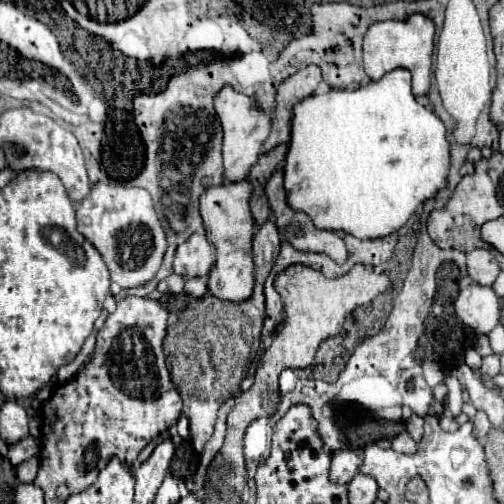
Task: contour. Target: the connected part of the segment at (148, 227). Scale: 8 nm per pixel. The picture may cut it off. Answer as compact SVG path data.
M94 184L92 192L76 208L78 232L94 244L120 288L136 288L152 280L166 252L166 236L156 216L152 196L144 188Z

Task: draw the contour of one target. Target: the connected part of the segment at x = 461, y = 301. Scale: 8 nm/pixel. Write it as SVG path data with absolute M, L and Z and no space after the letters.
M470 284L456 298L458 318L478 334L488 334L500 320L500 298L492 286Z

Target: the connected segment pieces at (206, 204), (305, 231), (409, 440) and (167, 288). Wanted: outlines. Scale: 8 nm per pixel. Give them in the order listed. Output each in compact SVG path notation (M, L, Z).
M248 180L210 186L200 196L200 214L204 220L204 228L210 242L218 250L218 260L212 266L208 278L208 292L220 300L242 302L250 298L250 292L254 290L254 262L250 254L250 244L254 236L254 218L250 212L250 196L252 196L252 184Z
M278 168L272 174L272 178L268 180L268 184L266 184L266 196L268 196L270 208L272 208L274 216L276 216L276 228L280 232L280 238L282 240L288 240L300 252L320 252L320 254L328 254L336 264L344 264L346 262L348 252L346 252L344 240L336 232L332 232L332 230L318 230L304 212L296 212L296 210L292 210L288 206L288 202L286 202L286 190L284 190L284 172L282 172L282 168Z
M402 432L396 438L392 438L392 450L402 454L414 454L418 452L418 442L408 432Z
M170 274L166 280L162 280L162 282L158 284L158 290L164 292L164 294L180 294L180 292L184 290L184 284L186 284L184 276L180 276L180 274Z

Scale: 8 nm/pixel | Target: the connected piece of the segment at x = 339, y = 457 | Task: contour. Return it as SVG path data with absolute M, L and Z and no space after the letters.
M344 448L334 452L332 456L332 468L330 468L330 480L336 484L346 484L350 482L356 472L360 470L362 464L362 454L352 448Z

